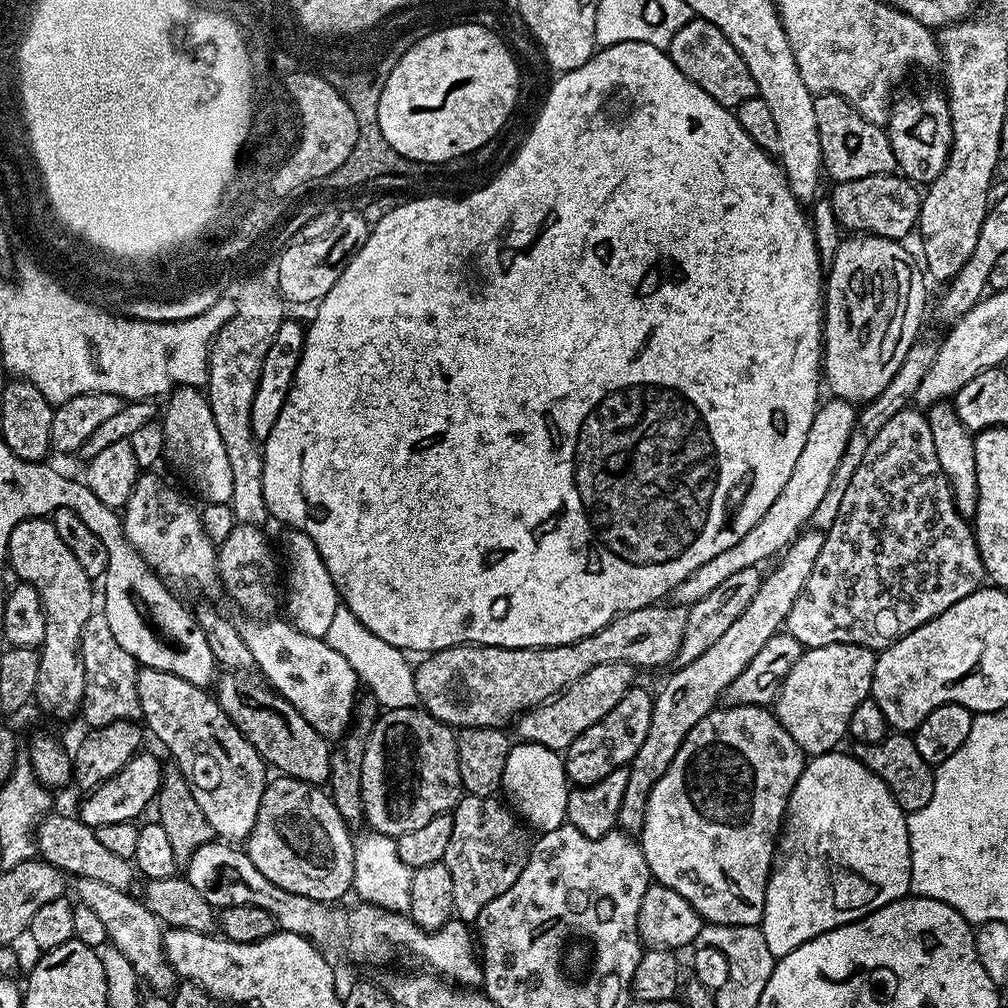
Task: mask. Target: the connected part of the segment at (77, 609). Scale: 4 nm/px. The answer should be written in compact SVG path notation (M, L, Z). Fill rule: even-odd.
M31 516L18 522L8 536L6 563L12 567L15 579L22 584L34 586L46 614L46 638L42 638L38 649L38 682L35 703L48 716L56 720L68 720L80 711L80 703L86 690L84 659L80 653L82 626L94 611L92 604L93 577L82 570L82 565L70 554L66 542L58 538L51 519Z

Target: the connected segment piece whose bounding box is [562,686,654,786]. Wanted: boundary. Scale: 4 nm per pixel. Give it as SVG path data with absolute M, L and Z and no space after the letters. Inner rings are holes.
M634 686L606 714L606 718L598 718L590 730L582 730L578 738L563 753L564 772L568 775L569 781L573 785L583 786L602 782L606 774L614 774L614 770L623 768L632 763L634 754L642 747L642 742L646 738L646 733L650 730L650 714L652 713L653 693L647 692L641 686Z

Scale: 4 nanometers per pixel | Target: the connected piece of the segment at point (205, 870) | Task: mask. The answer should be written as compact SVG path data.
M213 842L206 846L198 846L186 865L186 878L206 902L219 910L230 906L262 906L262 910L270 910L270 914L276 920L279 931L293 932L299 936L306 937L321 949L337 948L345 952L352 960L365 960L368 964L388 964L395 958L396 952L409 952L416 960L421 960L421 965L427 966L433 973L447 978L460 986L476 986L483 981L484 969L481 957L478 955L478 944L474 939L474 932L465 921L455 918L443 924L438 930L428 932L418 927L412 917L403 912L391 912L385 908L379 908L377 904L365 904L356 902L353 908L340 908L344 906L333 906L331 903L306 898L302 894L290 894L290 890L282 890L282 886L274 886L254 862L250 862L247 851L238 849L228 842Z

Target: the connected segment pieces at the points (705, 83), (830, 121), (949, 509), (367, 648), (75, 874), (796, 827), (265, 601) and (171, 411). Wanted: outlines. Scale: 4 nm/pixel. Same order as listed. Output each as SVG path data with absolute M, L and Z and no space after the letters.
M690 18L680 27L678 34L674 34L666 51L674 66L678 66L686 78L706 90L706 94L710 94L710 98L717 100L723 108L735 110L739 104L746 102L746 98L756 95L756 83L746 62L742 62L742 54L730 46L730 38L726 38L714 22Z
M833 92L819 93L814 102L814 119L818 122L818 142L822 142L824 172L832 175L833 181L870 178L874 174L897 171L887 131L881 125L862 118L848 100L835 96Z
M907 406L894 414L886 422L886 426L875 435L866 449L866 456L862 458L862 466L854 470L854 478L850 478L850 486L846 486L842 506L838 506L838 518L834 518L832 525L826 529L822 550L818 553L818 562L814 562L814 570L810 570L806 586L802 586L802 594L798 594L794 606L790 606L786 631L794 638L798 638L798 642L804 645L805 649L831 644L857 644L863 648L883 650L898 642L906 634L910 634L918 626L942 614L942 610L950 610L954 602L962 602L962 598L974 594L985 580L982 558L976 545L976 533L973 525L956 509L946 474L942 474L942 466L938 466L938 453L934 450L934 438L930 435L927 415L915 407Z
M339 606L331 621L330 630L323 639L330 650L338 650L338 654L342 654L346 662L350 662L361 685L374 697L381 709L415 708L420 704L413 661L408 661L411 659L403 648L390 646L390 642L382 642L378 634L370 634L370 630L366 630L366 626L362 626L362 622L354 618L354 610Z
M49 814L45 816L36 825L35 838L39 859L69 877L106 882L106 886L114 886L114 890L123 892L129 891L133 887L131 884L138 880L138 873L133 861L118 858L118 854L113 854L107 846L102 846L102 842L98 842L96 837L96 829L86 826L75 815L55 816L55 814Z
M833 750L821 756L813 756L805 763L802 774L788 799L788 810L784 814L784 823L776 842L772 872L768 876L764 916L758 926L766 938L766 946L770 946L770 954L779 958L790 954L790 950L802 946L802 942L810 942L810 938L814 938L818 934L826 934L826 930L834 930L843 924L860 920L867 912L873 912L890 902L901 900L903 896L909 895L911 879L912 855L908 841L908 816L900 809L898 802L890 794L886 782L882 782L882 778L875 776L861 760L856 759L855 755L848 753L847 756L844 750Z
M237 523L234 530L230 530L230 538L218 545L216 554L216 570L219 583L224 583L224 588L236 599L236 604L245 613L245 617L253 620L267 620L275 617L276 612L276 591L282 588L282 568L276 565L276 552L268 541L263 527L254 524Z
M180 385L169 393L165 403L161 421L165 461L194 477L192 484L201 501L229 503L233 496L230 462L227 461L226 448L219 437L207 395L200 388Z

